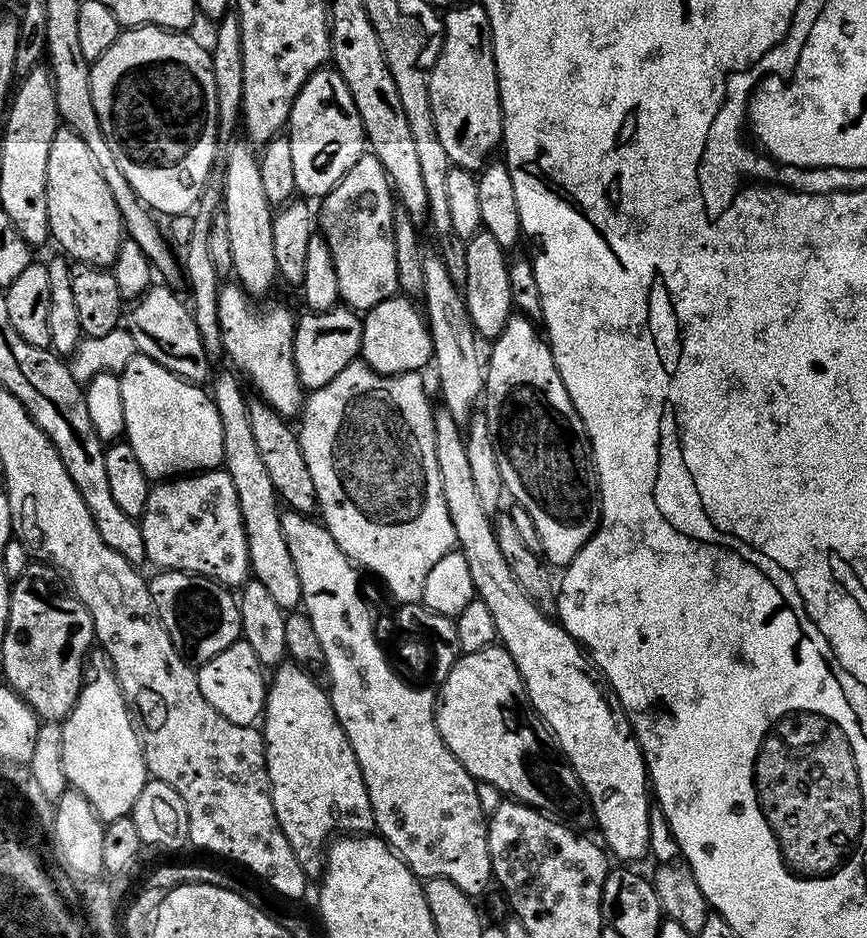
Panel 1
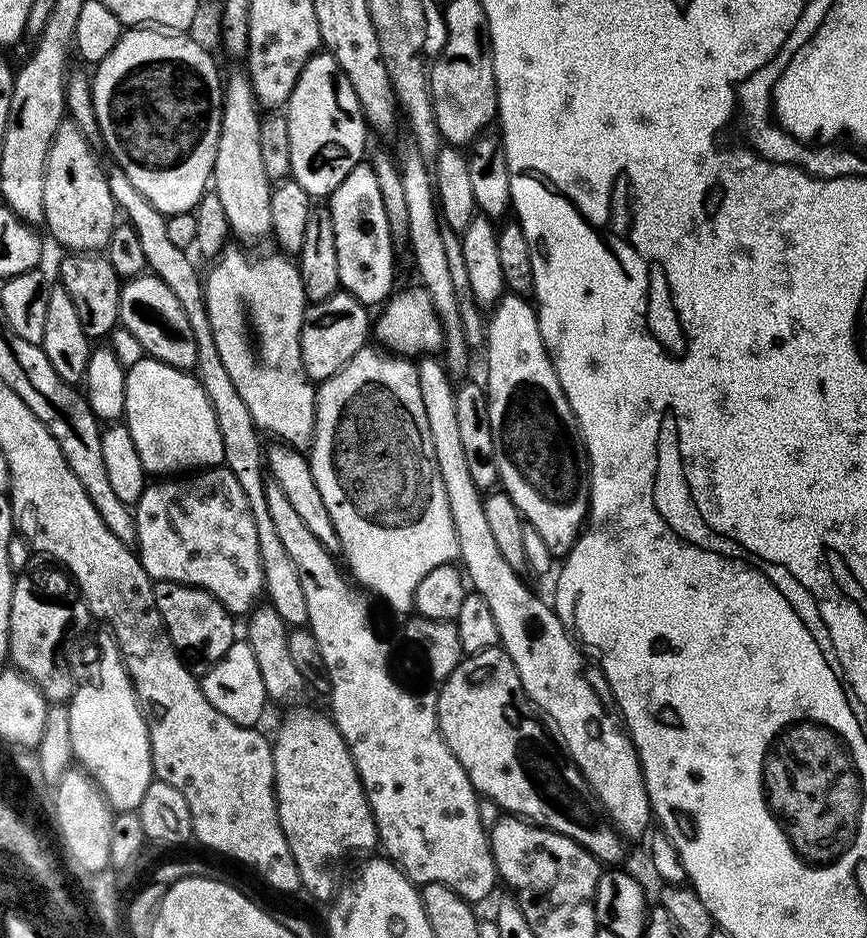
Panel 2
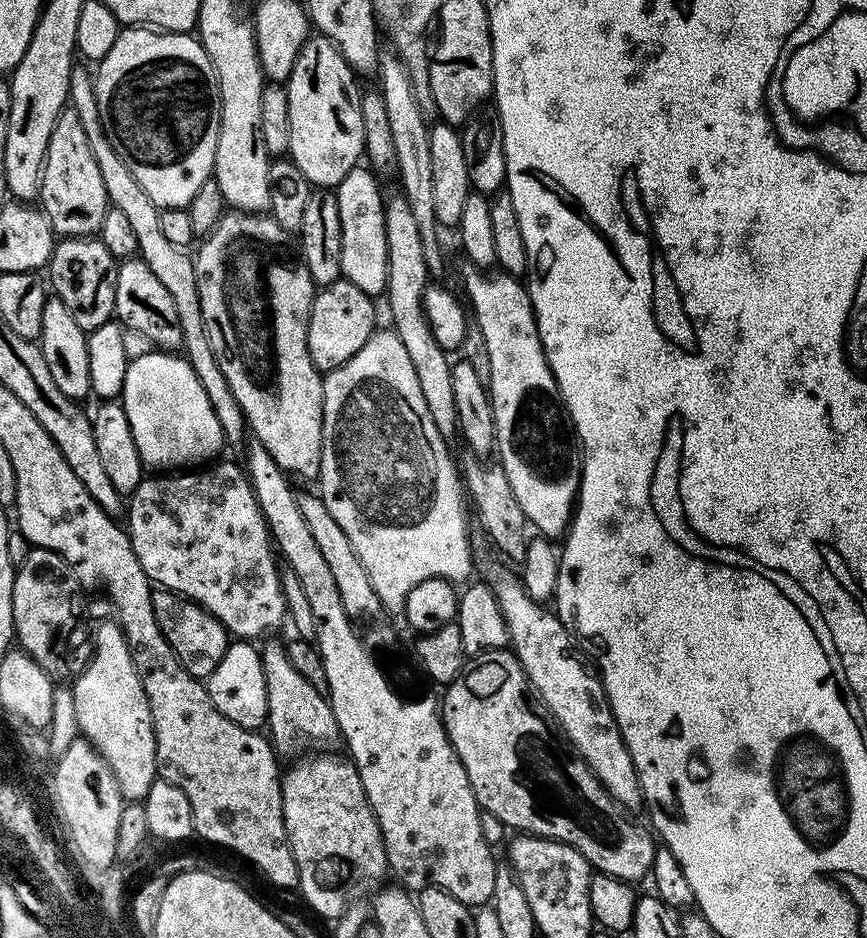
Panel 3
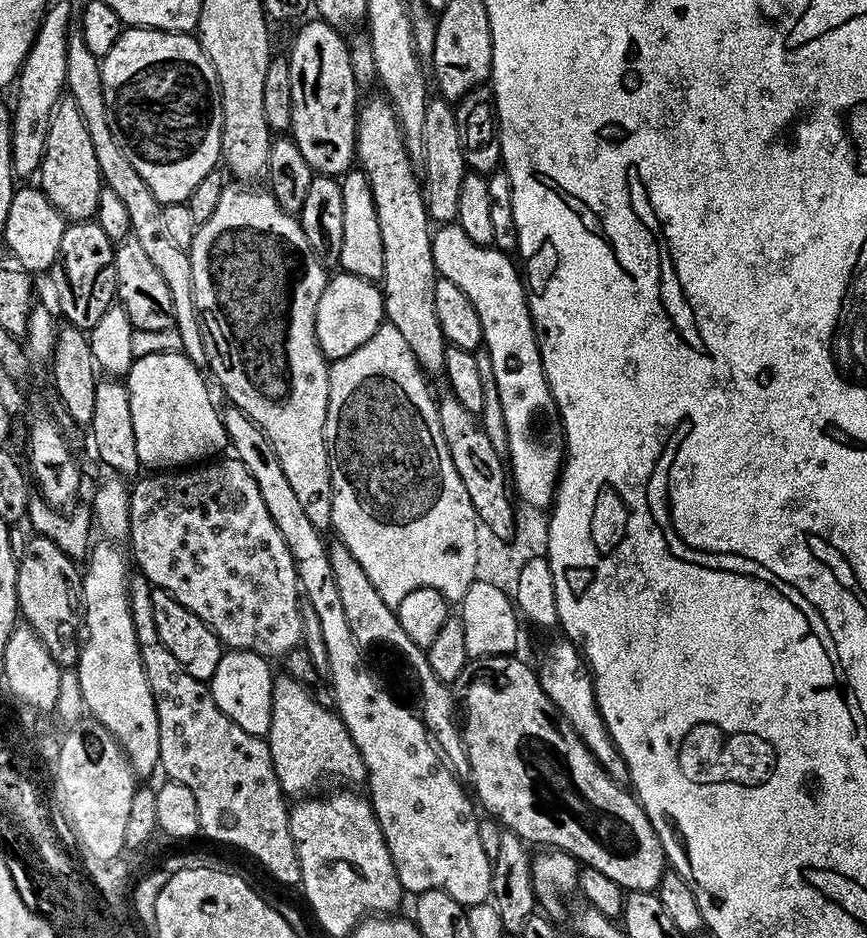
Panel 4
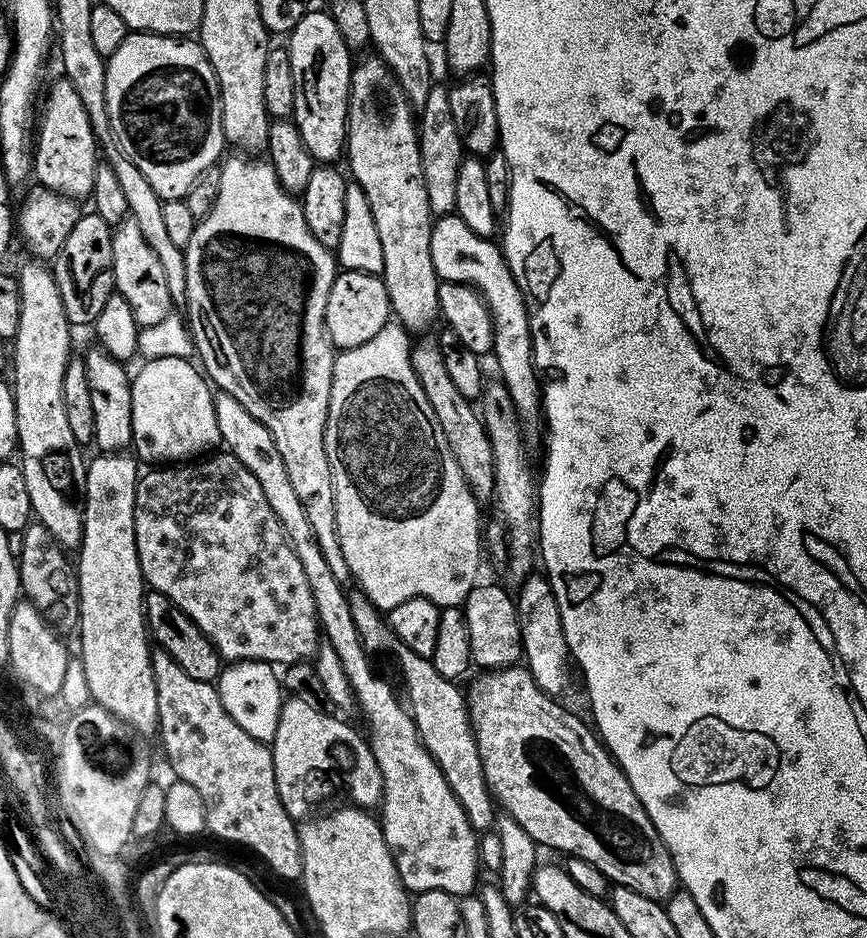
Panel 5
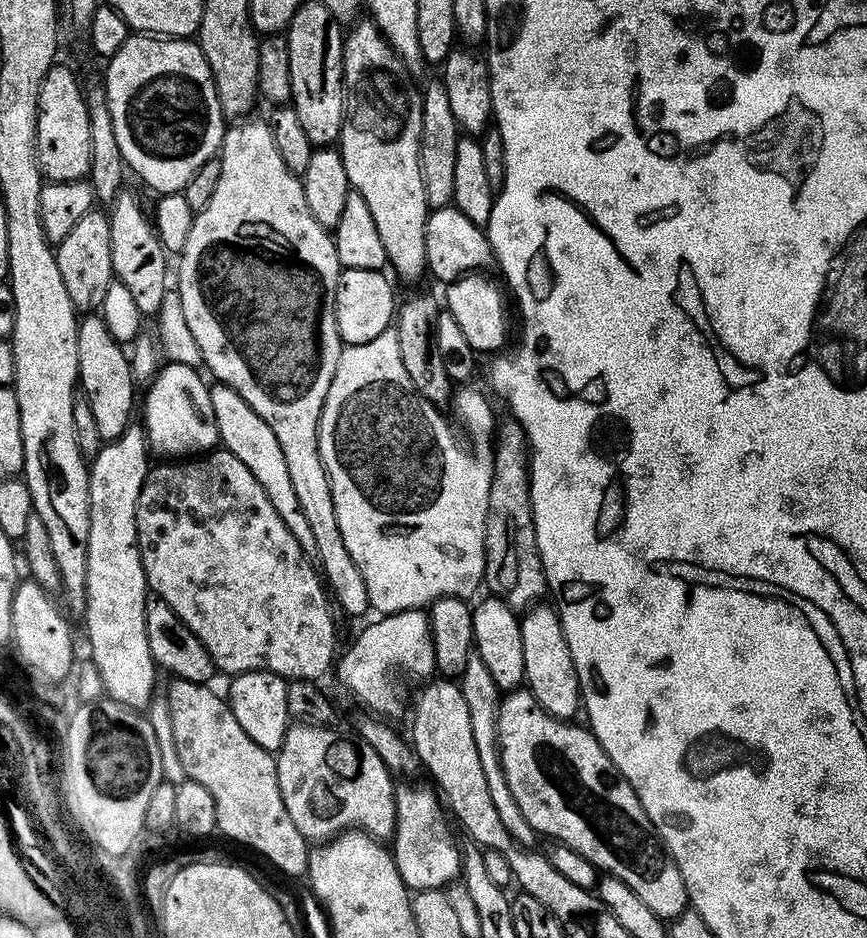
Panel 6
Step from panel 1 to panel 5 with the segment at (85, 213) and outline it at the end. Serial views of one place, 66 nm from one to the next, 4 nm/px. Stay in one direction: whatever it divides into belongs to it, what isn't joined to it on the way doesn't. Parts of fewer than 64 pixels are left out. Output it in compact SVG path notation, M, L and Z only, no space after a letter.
M57 78L48 88L48 97L43 97L42 111L38 116L38 131L34 136L34 176L39 184L54 190L63 196L71 196L80 202L91 197L94 186L94 170L98 163L98 145L96 135L90 126L90 118L86 115L86 106L82 106L82 98L74 91L74 86L63 78Z

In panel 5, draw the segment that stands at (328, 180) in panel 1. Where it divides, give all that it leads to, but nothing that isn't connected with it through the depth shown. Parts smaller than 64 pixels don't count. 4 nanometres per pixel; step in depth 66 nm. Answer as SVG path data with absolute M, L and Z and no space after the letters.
M310 10L294 26L294 30L287 37L286 47L290 54L290 67L294 69L294 110L292 116L295 119L298 130L302 134L302 142L306 142L306 150L318 162L336 162L343 157L348 142L348 95L350 94L350 82L354 60L351 60L350 50L338 34L338 26L334 18L327 11Z

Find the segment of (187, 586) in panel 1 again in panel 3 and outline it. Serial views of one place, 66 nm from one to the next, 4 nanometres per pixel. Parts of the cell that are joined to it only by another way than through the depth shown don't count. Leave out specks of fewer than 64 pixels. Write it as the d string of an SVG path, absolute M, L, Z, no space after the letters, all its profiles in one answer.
M157 587L152 593L154 602L154 618L158 618L158 626L166 638L166 642L176 651L176 659L184 665L184 669L197 680L207 681L209 674L222 662L230 643L228 631L195 600L177 596L167 588Z

